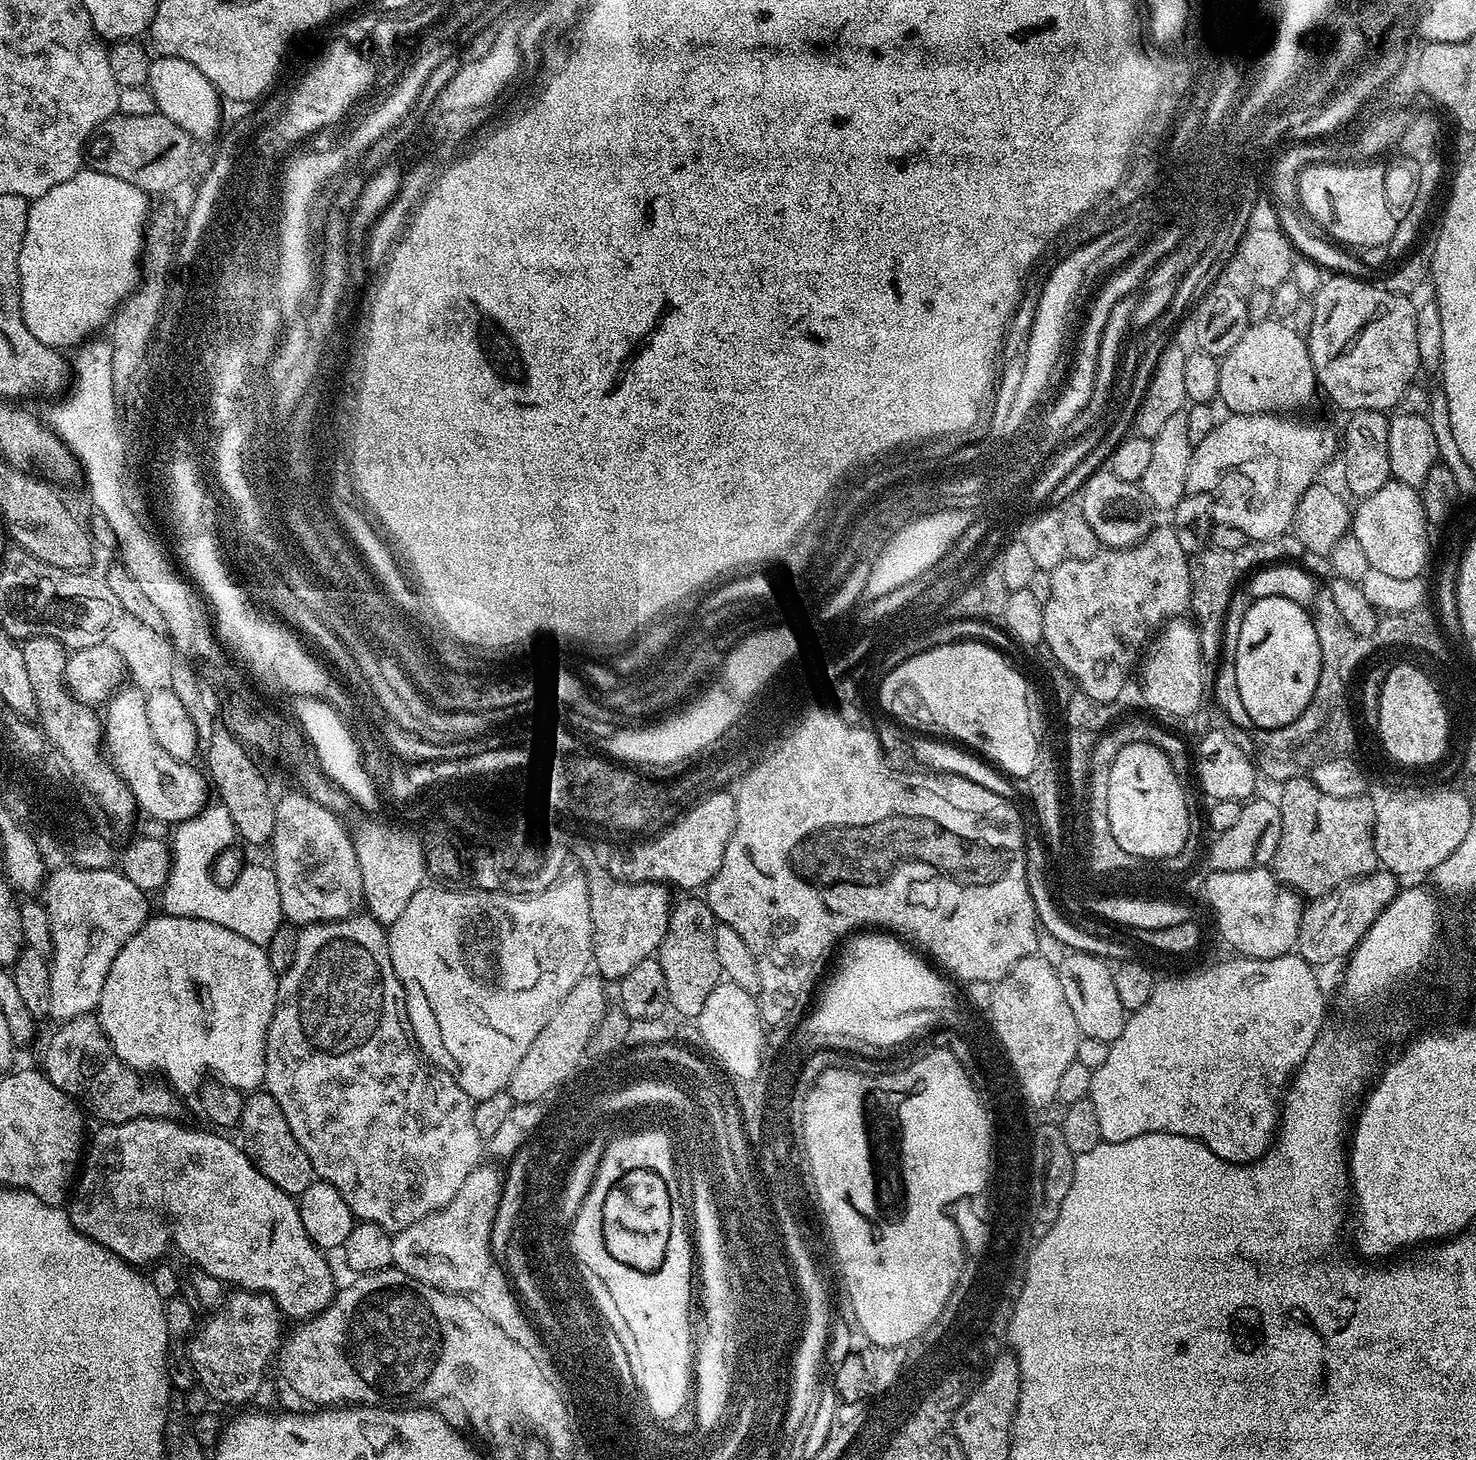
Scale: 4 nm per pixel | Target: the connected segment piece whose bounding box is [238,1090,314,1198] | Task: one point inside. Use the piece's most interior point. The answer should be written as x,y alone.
265,1136

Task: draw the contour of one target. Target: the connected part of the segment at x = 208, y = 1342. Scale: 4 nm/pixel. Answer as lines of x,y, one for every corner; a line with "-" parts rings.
236,1290
231,1294
233,1296
222,1304
224,1324
218,1326
204,1320
198,1332
200,1340
193,1339
187,1345
187,1351
196,1380
207,1384
222,1400
242,1400
255,1392
261,1369
271,1365
277,1355
282,1343
282,1313
264,1292

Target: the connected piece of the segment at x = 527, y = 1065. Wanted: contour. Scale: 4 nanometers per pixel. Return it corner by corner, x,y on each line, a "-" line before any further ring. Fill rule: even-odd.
589,974
578,978
577,984
570,989
572,998
576,998
578,1006
570,1006
570,994
562,998
558,1010
554,1010
550,1022
542,1026
542,1031
538,1033
538,1038
530,1042
530,1050
522,1057
522,1062
518,1062
514,1074
510,1074
510,1082
506,1091
511,1094
513,1101
522,1103
541,1103
556,1090
556,1080
564,1080
568,1072
572,1072
572,1064
576,1064
576,1056
580,1056
580,1048
589,1042
593,1031
602,1022
605,1012
610,1007
610,992
606,988
605,981
599,975
-
538,1048
546,1048
548,1056
538,1056

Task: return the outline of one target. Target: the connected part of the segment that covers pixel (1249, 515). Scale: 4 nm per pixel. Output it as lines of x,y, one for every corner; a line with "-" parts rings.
1255,412
1238,416
1225,415
1192,449
1185,486
1188,492
1206,494
1212,500
1212,519
1217,524
1234,526
1248,536
1249,541
1275,538
1292,528
1296,507
1311,484
1317,483
1320,471
1328,459
1338,452
1338,436
1320,424
1295,420
1292,414

